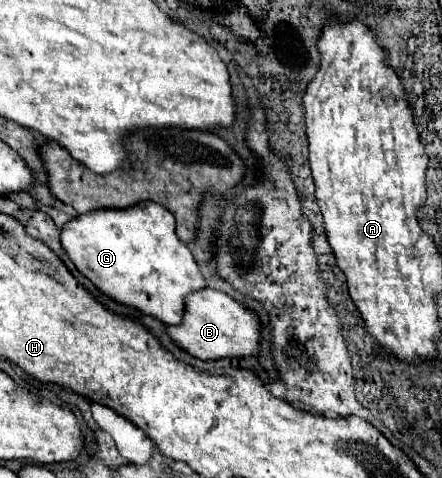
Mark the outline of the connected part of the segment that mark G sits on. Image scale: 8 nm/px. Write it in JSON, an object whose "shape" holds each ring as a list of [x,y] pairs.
{"shape":[[[141,202],[133,208],[111,208],[111,210],[97,210],[87,212],[81,216],[75,216],[73,220],[65,222],[61,228],[61,246],[69,260],[75,264],[79,274],[83,274],[87,280],[95,284],[95,288],[115,300],[121,306],[135,308],[143,314],[149,314],[163,324],[181,324],[183,316],[183,298],[199,288],[205,288],[205,278],[199,272],[199,266],[189,252],[187,244],[181,242],[175,234],[175,218],[173,214],[153,202]]]}

